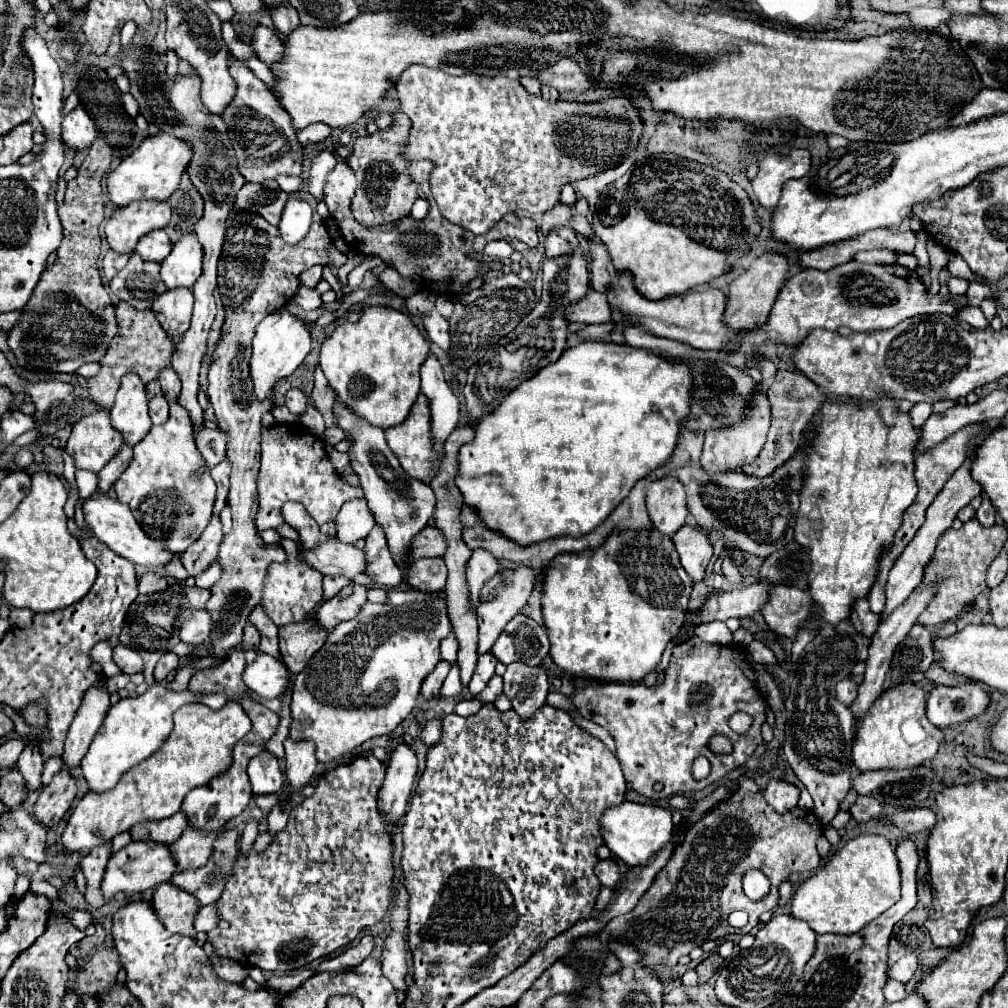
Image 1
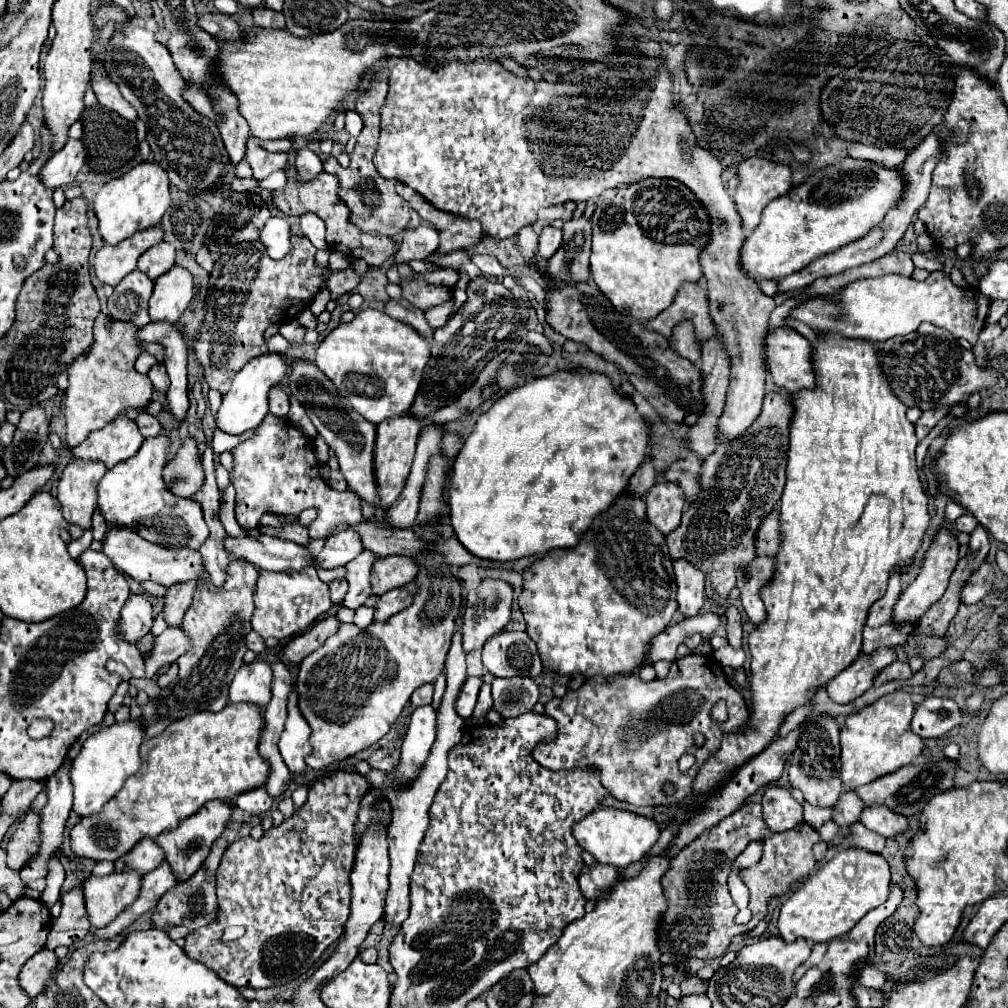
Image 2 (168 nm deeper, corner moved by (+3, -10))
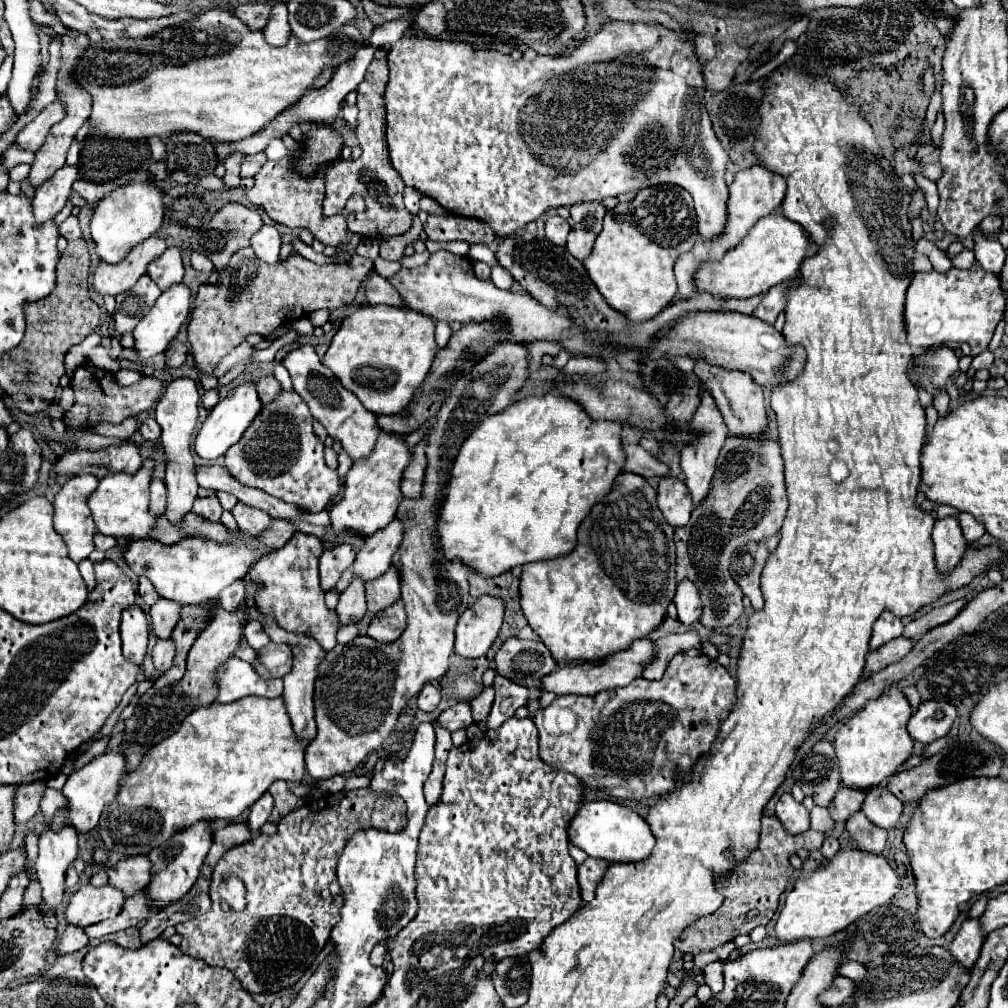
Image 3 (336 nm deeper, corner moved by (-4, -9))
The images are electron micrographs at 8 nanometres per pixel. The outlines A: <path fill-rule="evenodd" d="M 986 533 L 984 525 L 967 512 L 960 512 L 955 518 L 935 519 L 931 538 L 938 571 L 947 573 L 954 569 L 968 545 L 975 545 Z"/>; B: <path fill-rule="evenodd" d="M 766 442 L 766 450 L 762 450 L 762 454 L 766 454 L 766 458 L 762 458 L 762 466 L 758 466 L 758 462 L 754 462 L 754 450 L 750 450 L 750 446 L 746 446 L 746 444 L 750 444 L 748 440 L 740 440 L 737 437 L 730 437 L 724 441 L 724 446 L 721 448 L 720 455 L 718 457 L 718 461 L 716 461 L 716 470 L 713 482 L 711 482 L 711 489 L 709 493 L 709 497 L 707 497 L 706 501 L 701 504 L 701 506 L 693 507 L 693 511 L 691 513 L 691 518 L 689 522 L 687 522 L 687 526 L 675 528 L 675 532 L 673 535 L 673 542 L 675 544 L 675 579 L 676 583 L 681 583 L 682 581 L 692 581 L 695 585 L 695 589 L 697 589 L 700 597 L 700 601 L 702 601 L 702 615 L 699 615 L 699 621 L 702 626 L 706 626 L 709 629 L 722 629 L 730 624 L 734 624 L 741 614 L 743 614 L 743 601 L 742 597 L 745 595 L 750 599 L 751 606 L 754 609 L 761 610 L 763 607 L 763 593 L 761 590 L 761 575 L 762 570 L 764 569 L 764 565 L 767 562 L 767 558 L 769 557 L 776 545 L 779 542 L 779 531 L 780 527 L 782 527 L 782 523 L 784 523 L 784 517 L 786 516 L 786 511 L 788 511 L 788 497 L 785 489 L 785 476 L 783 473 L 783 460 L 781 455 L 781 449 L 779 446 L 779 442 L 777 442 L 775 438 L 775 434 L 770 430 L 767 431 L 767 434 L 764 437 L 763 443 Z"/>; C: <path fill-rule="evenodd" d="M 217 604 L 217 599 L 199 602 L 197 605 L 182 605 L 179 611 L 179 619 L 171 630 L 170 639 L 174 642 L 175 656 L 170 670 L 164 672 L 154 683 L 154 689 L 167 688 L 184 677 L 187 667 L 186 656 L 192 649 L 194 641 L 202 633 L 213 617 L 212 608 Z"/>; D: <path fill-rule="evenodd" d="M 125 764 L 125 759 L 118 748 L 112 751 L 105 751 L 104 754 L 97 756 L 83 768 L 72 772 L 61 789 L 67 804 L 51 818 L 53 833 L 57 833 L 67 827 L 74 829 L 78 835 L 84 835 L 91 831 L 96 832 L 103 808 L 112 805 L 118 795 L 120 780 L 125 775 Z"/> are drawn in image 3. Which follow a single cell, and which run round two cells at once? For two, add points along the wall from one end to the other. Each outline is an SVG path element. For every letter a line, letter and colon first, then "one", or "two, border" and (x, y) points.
A: two, border (957, 517), (962, 536), (969, 544)
B: two, border (777, 536), (775, 534), (757, 541), (747, 541), (731, 554), (728, 571), (744, 594)
C: one
D: one

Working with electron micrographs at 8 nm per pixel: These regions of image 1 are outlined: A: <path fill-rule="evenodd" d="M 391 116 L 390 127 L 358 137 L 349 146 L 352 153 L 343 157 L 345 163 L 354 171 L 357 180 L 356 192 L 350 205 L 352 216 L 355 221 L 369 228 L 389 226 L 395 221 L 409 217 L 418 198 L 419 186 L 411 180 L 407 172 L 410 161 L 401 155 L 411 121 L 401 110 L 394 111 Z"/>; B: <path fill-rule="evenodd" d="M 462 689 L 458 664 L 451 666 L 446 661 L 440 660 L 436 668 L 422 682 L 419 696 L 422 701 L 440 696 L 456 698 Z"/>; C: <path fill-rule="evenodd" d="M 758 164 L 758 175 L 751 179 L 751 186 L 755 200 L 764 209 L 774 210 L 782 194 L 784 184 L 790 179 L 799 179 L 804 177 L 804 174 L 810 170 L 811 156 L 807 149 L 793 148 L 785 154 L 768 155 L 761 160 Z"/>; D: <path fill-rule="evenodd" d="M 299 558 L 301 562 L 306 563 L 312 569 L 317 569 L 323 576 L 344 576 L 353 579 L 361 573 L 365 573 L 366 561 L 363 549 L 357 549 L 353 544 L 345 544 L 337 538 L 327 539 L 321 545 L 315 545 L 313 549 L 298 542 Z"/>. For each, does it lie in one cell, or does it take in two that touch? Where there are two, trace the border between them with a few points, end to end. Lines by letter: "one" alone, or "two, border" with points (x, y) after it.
A: one
B: two, border (451, 666), (441, 685), (440, 695)
C: one
D: one

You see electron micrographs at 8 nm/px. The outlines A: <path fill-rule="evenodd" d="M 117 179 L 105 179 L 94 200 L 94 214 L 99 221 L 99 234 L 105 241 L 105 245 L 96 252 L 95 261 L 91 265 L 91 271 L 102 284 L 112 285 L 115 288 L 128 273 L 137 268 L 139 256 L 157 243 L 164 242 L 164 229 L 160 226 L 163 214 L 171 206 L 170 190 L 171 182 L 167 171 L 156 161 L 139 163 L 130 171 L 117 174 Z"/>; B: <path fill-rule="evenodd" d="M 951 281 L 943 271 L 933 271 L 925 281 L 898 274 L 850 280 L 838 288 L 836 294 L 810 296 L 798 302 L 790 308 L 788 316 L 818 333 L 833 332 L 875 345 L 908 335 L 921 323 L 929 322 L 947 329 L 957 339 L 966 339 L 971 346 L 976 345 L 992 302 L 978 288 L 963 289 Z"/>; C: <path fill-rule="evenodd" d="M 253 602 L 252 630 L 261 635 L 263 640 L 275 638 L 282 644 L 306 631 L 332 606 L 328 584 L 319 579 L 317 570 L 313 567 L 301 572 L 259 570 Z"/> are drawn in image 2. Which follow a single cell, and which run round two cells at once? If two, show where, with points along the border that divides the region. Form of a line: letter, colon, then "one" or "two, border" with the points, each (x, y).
A: two, border (159, 226), (153, 225), (138, 228), (115, 244), (105, 242)
B: one
C: one

